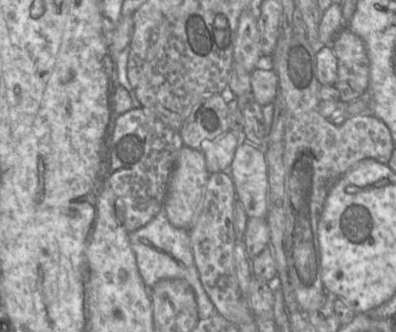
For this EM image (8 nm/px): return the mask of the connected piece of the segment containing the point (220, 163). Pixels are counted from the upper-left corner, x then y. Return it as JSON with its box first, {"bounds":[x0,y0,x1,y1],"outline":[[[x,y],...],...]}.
{"bounds":[200,131,246,172],"outline":[[[228,131],[218,139],[204,142],[200,150],[205,155],[208,172],[229,171],[238,145],[246,140],[245,134]]]}

